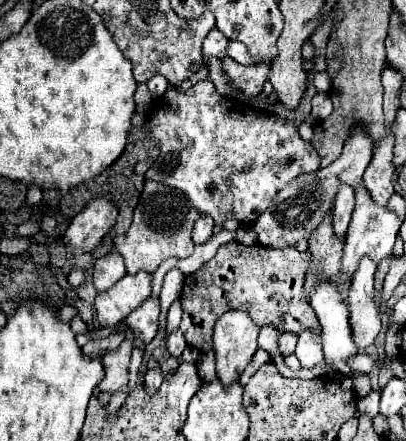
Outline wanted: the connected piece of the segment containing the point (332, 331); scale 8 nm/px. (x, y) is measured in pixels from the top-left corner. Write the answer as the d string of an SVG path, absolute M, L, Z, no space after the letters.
M320 281L320 283L316 283L314 289L312 289L312 295L310 295L310 305L314 307L314 311L316 311L318 319L320 319L320 325L322 325L322 345L324 345L326 363L334 371L338 371L338 373L354 379L356 371L350 367L348 361L350 361L350 357L354 357L358 353L358 347L354 345L354 339L352 339L348 307L342 303L336 283L334 281Z

